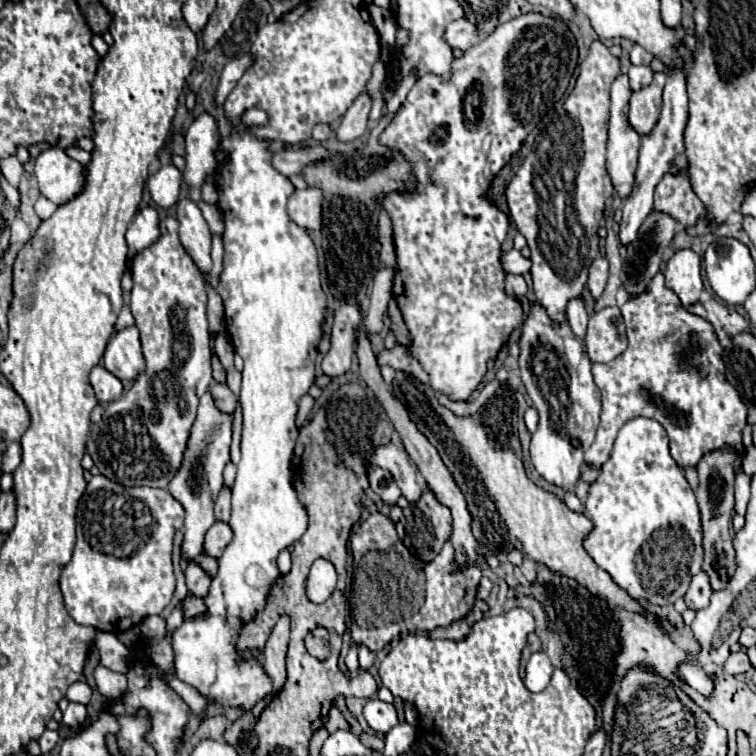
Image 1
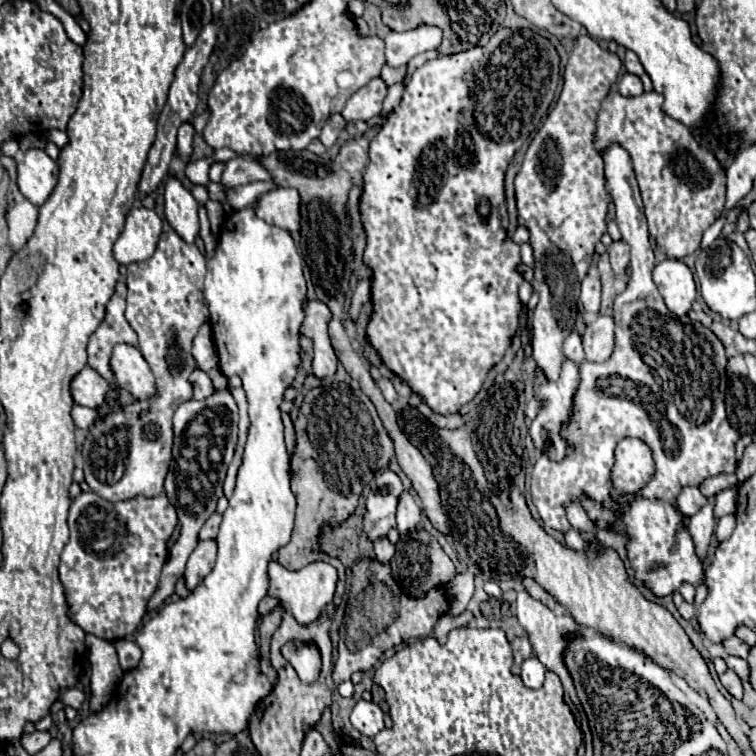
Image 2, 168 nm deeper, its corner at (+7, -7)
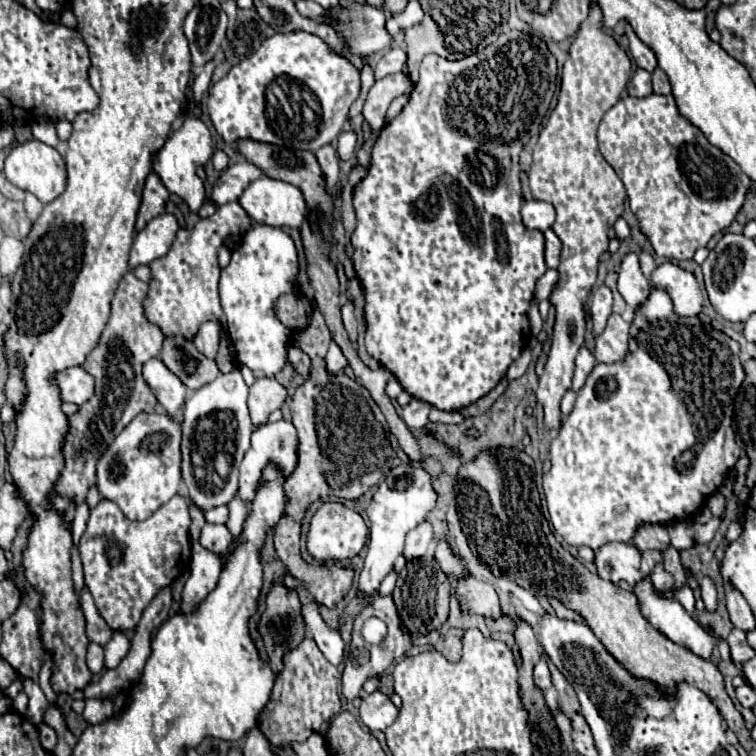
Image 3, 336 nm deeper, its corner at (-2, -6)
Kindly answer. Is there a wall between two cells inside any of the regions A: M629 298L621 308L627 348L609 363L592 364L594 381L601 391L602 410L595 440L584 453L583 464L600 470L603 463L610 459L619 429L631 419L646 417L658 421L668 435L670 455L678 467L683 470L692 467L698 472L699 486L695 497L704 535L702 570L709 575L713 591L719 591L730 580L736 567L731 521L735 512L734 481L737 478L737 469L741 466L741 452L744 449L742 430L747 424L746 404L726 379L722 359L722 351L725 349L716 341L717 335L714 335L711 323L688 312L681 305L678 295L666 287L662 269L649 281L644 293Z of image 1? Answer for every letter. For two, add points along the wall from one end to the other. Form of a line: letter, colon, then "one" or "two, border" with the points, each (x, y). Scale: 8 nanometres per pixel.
A: two, border (740, 452), (729, 448), (708, 451), (699, 460), (696, 468)

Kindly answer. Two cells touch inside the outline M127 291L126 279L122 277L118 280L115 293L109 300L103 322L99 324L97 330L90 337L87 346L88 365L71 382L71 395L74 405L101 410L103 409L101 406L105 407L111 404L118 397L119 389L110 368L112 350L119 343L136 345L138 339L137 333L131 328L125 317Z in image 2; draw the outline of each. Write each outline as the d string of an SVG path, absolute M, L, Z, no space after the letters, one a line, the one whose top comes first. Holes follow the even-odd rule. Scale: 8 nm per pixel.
M122 277L118 280L115 293L109 300L103 322L91 335L87 346L89 367L110 382L110 393L106 398L107 405L116 400L119 394L110 368L112 350L119 343L136 345L138 339L137 333L125 317L127 291L126 279Z
M89 365L85 366L71 382L74 405L101 410L101 406L107 406L106 398L109 393L110 382Z

